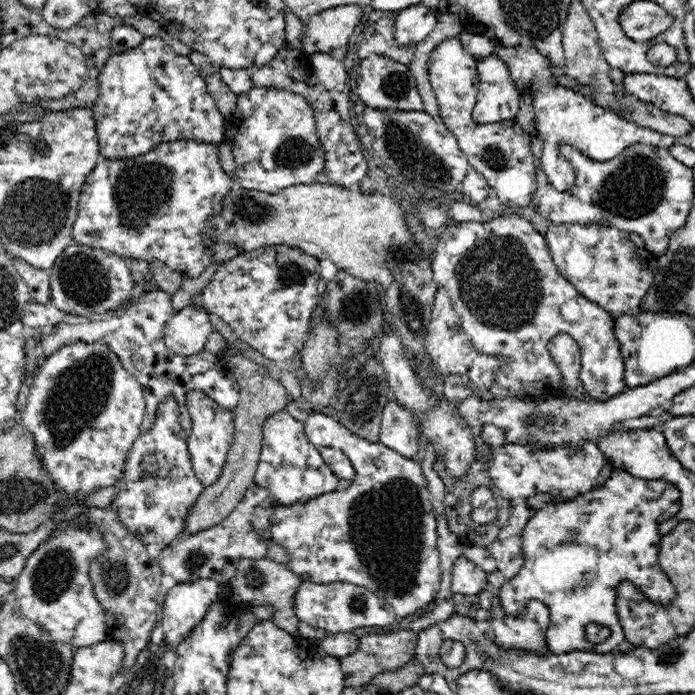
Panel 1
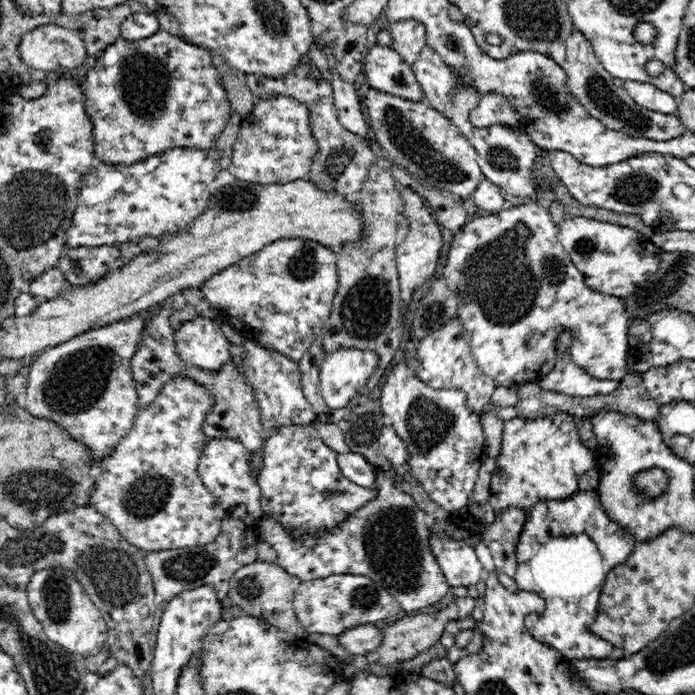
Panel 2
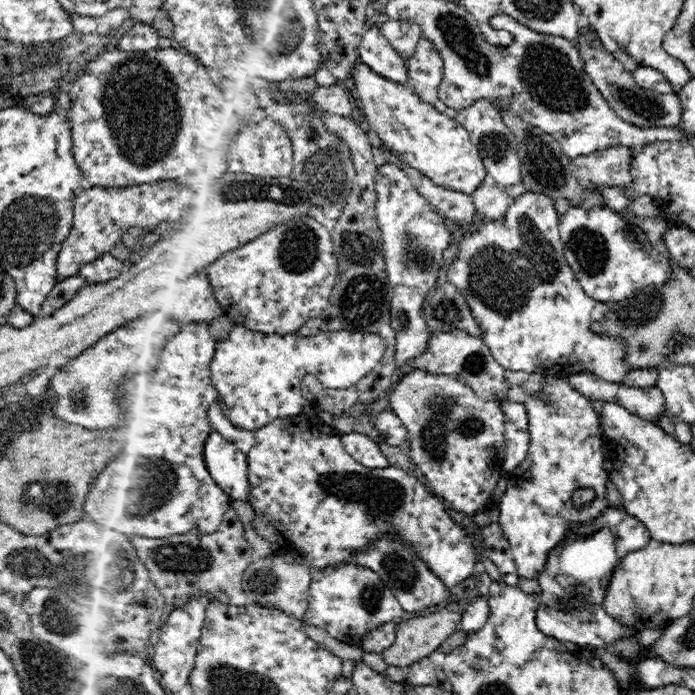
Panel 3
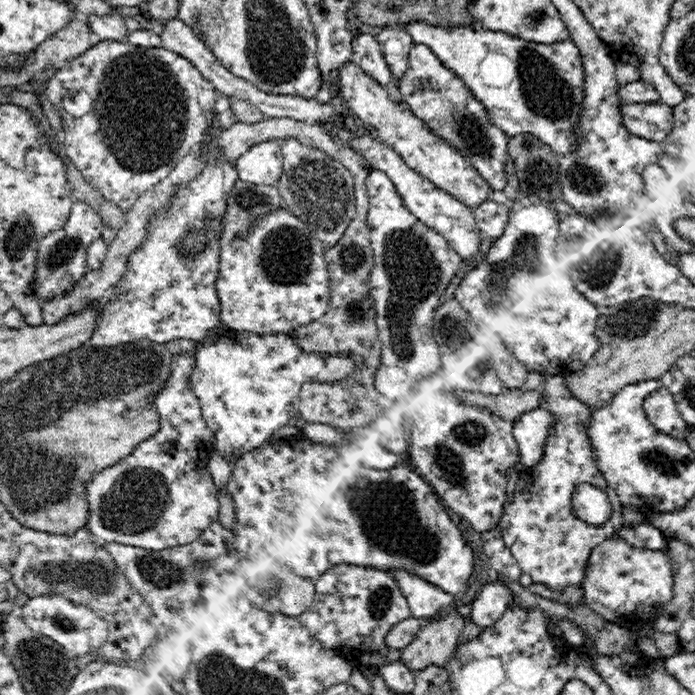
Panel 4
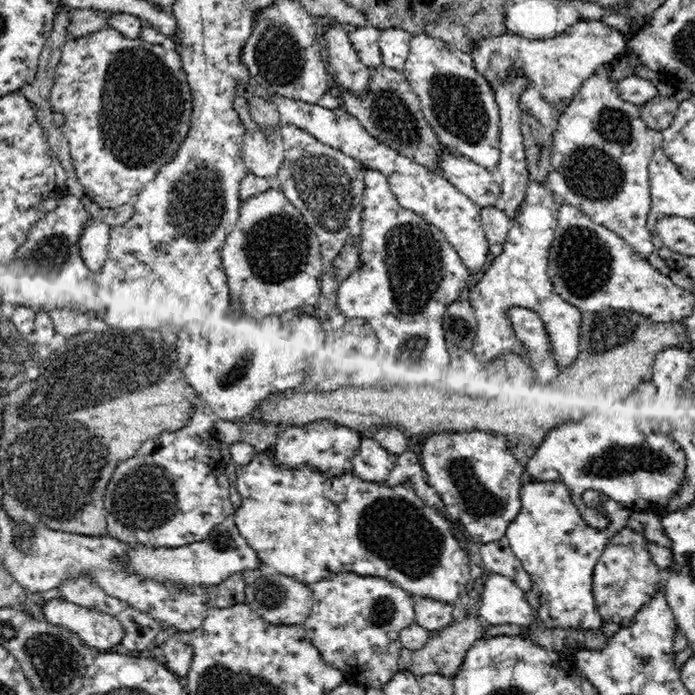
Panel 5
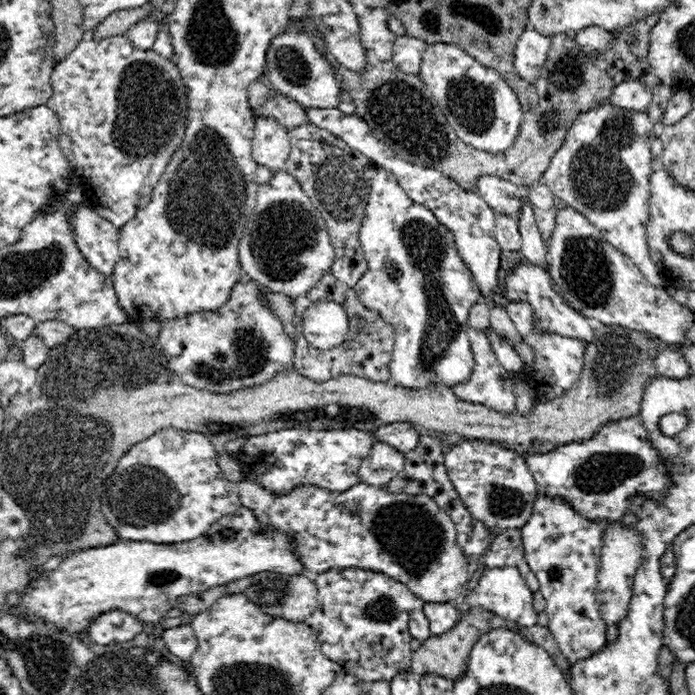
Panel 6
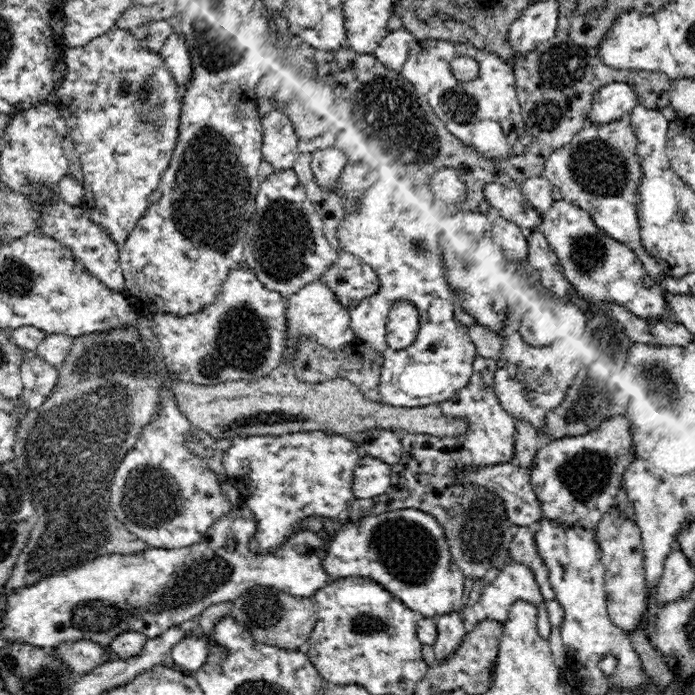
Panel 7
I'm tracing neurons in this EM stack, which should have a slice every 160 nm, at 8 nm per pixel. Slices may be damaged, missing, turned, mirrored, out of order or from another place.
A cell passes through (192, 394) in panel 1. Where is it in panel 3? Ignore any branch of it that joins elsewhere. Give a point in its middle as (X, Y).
(228, 466)

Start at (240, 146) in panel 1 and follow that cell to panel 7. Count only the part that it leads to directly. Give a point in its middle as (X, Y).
(280, 141)

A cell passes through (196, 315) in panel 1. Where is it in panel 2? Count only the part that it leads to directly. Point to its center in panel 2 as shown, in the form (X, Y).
(202, 344)

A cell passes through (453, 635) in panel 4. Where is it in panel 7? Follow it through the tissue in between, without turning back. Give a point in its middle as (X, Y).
(470, 669)

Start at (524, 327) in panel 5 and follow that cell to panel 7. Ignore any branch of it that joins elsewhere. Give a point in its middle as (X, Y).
(530, 382)

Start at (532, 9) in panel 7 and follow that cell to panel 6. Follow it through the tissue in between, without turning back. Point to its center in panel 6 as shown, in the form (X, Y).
(532, 49)

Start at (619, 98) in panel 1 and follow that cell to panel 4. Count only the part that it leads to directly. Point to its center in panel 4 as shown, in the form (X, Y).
(653, 122)

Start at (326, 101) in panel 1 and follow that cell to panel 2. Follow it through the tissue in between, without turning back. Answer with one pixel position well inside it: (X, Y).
(341, 166)

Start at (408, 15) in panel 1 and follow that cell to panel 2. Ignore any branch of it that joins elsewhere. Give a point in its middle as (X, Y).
(408, 37)

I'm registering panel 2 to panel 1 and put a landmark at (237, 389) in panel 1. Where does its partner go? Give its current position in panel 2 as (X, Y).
(251, 394)

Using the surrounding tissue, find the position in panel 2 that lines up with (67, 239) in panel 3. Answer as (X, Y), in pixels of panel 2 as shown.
(68, 225)

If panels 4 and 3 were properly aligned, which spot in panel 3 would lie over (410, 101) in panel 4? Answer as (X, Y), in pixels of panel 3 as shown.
(417, 89)

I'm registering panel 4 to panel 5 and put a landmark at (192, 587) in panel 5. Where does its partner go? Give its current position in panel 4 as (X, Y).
(183, 591)

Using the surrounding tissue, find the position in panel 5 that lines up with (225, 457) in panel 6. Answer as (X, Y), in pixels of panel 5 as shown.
(224, 454)

